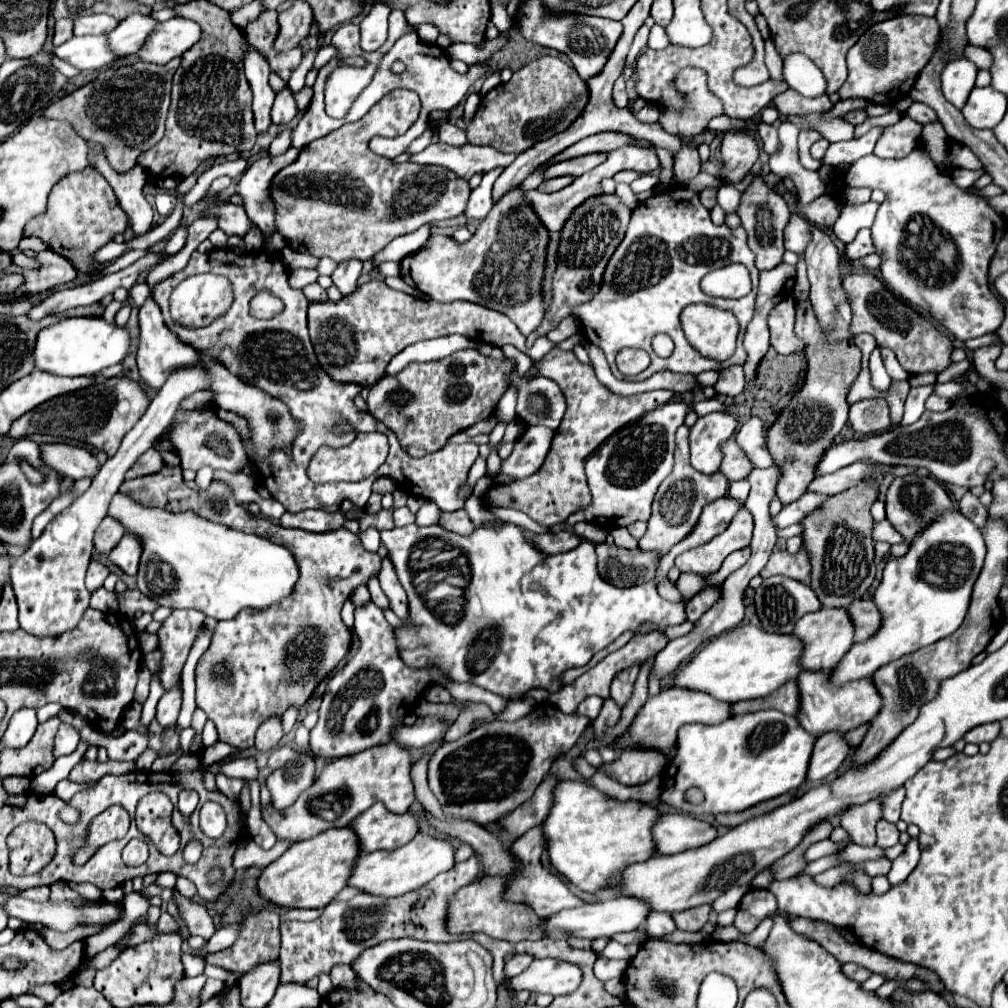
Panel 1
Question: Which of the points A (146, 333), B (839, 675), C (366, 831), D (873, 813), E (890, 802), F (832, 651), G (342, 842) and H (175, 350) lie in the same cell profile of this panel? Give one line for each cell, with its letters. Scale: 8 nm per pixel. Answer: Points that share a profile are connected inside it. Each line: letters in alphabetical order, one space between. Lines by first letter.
A H
B
C
D
E
F
G

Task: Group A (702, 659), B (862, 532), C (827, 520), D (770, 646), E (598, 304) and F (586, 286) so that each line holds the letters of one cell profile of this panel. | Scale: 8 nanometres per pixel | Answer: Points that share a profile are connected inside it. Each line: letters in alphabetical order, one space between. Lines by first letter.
A D
B C
E
F

